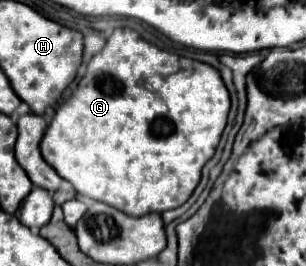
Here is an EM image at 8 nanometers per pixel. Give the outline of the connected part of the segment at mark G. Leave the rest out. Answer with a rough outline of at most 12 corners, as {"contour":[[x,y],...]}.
{"contour":[[120,27],[40,141],[134,217],[186,203],[230,111],[214,67]]}

